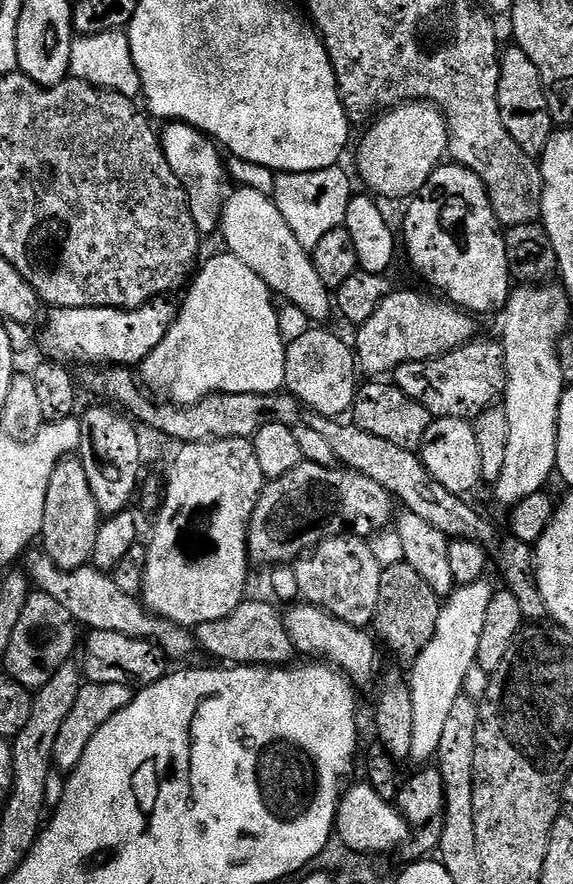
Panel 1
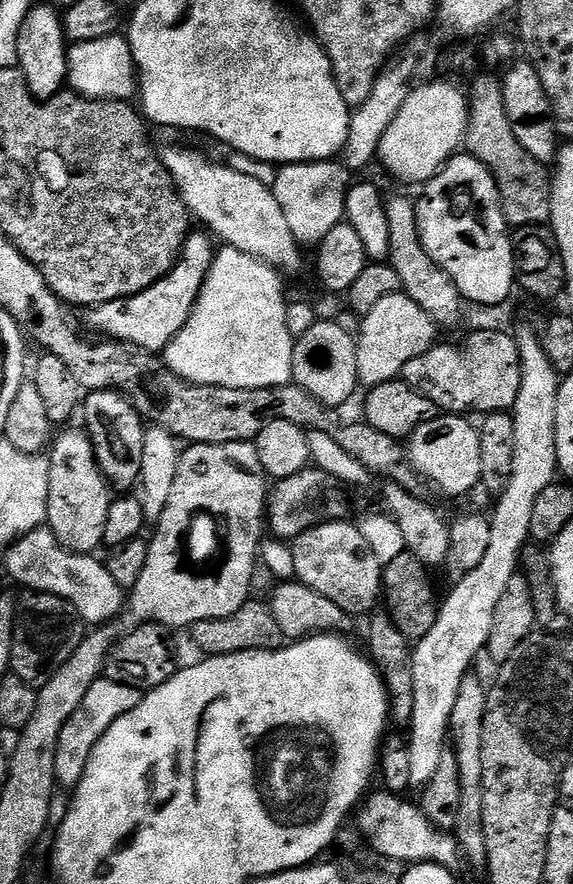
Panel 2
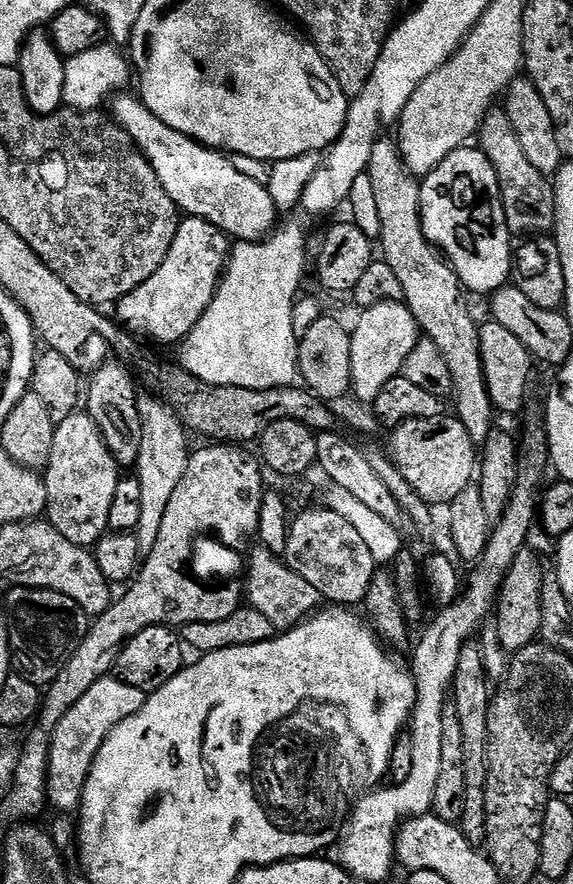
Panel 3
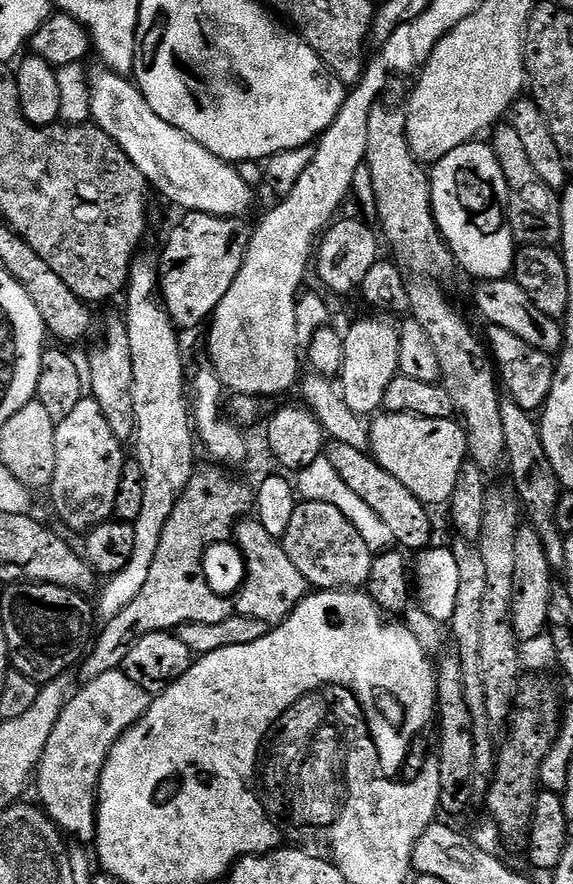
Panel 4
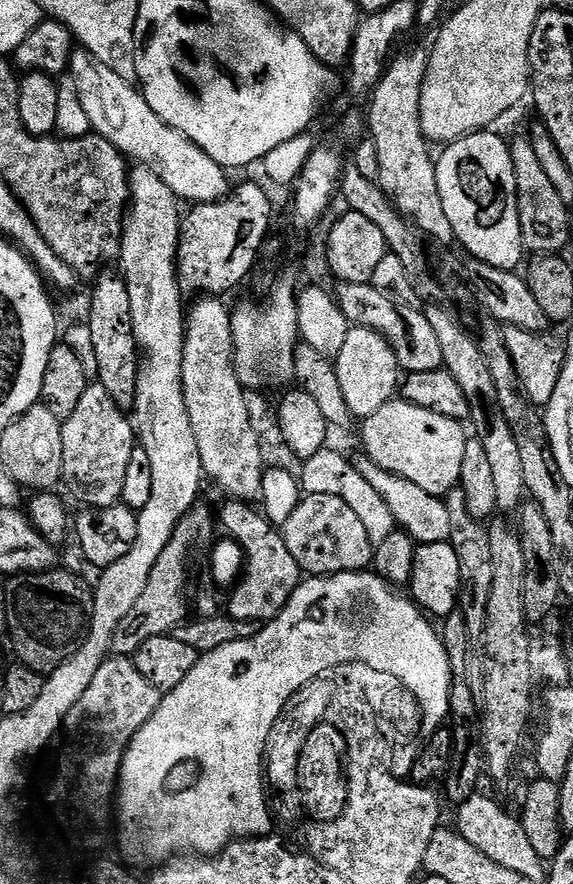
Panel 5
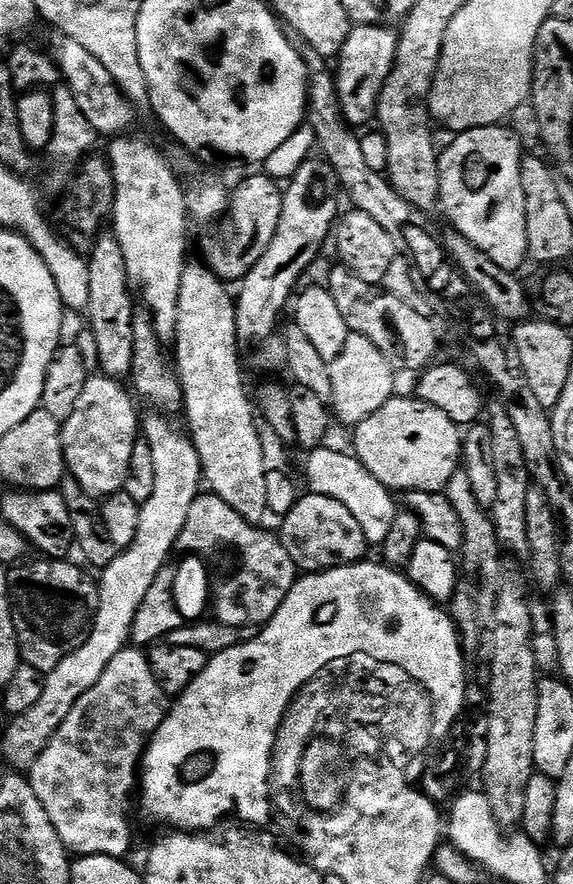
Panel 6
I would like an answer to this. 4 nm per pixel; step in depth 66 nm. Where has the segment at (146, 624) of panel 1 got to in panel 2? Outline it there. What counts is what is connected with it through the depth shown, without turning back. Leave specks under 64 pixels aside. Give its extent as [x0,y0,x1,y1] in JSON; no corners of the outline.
[3,526,126,626]

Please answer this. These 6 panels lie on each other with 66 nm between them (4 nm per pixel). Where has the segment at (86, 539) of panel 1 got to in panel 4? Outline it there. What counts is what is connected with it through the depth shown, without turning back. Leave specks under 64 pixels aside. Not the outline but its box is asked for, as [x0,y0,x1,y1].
[50,398,126,534]

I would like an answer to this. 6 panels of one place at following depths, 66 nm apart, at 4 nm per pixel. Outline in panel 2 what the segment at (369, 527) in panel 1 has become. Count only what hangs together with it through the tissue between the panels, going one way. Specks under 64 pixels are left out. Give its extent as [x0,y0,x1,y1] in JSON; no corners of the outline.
[266,466,348,542]

